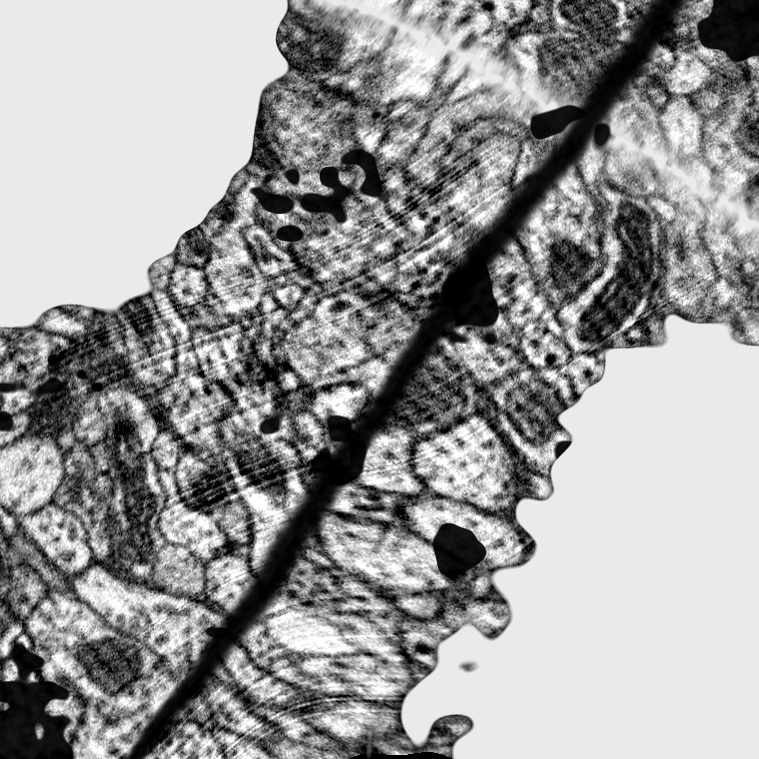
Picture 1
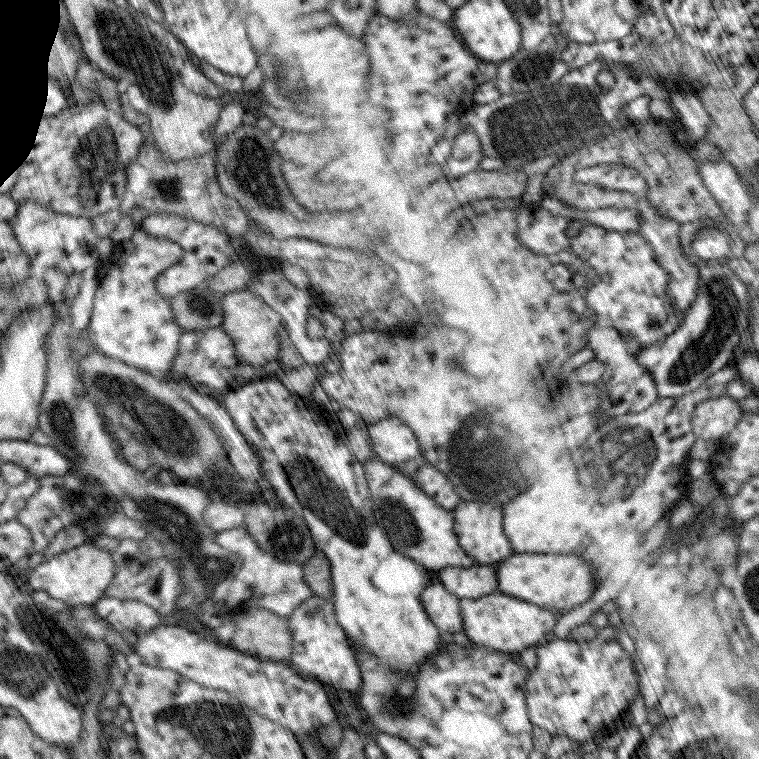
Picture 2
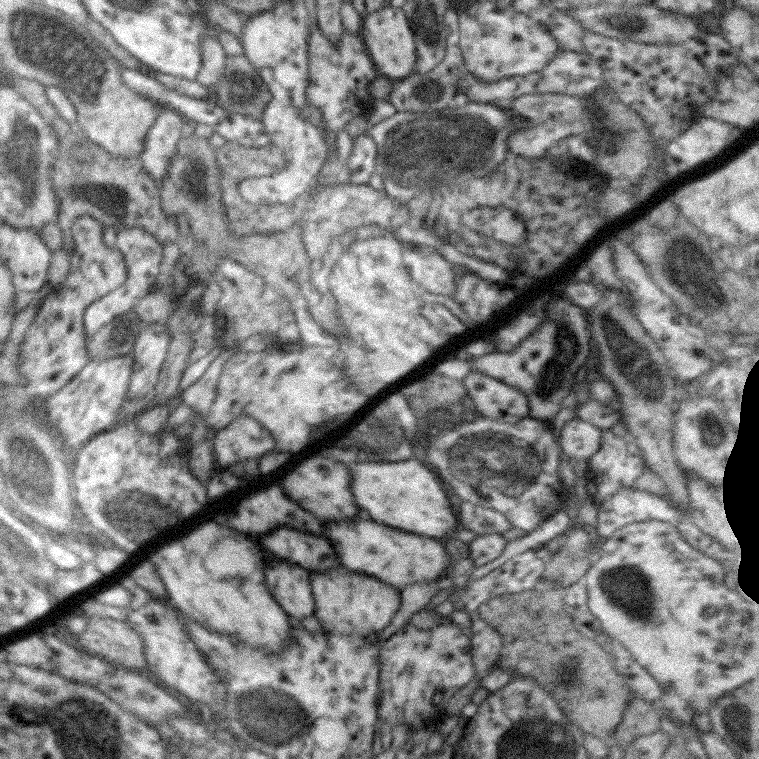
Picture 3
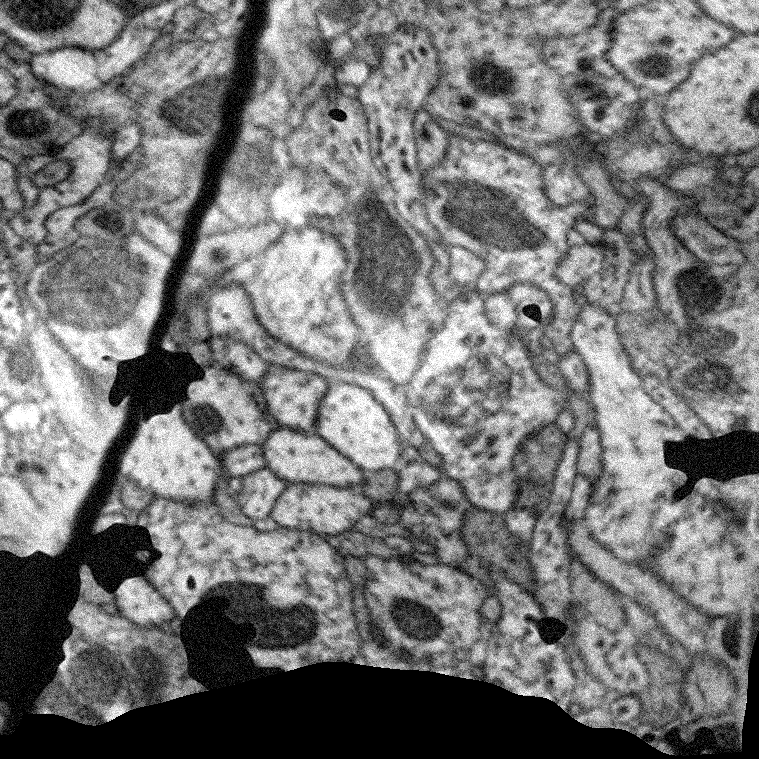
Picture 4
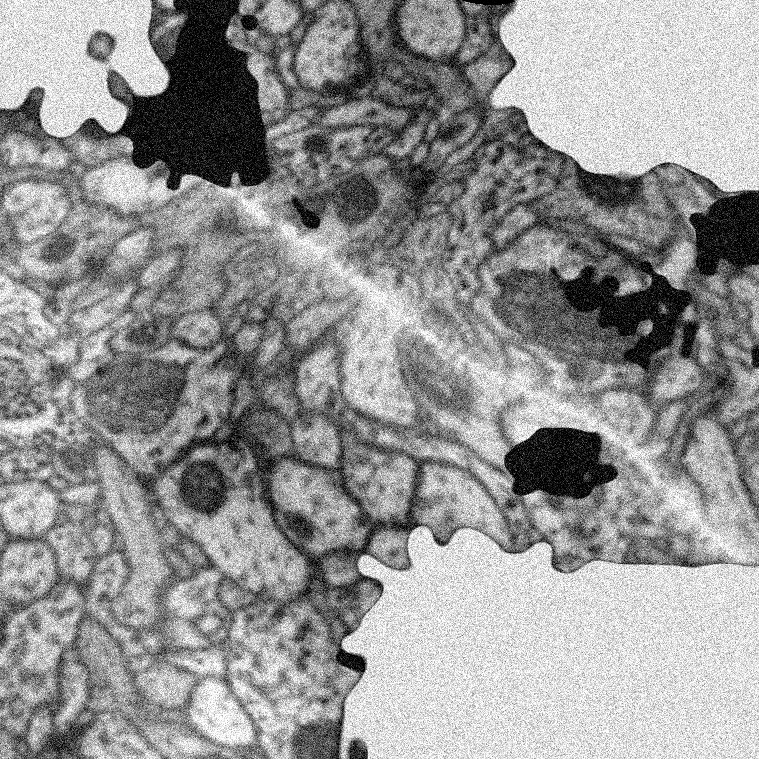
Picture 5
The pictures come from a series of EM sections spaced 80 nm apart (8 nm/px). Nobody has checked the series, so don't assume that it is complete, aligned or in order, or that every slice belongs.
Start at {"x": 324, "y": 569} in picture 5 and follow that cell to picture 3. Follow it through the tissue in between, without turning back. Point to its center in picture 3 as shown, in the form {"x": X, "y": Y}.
{"x": 306, "y": 552}

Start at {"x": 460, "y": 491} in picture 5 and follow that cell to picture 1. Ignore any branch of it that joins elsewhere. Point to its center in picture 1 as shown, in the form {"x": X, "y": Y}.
{"x": 473, "y": 465}

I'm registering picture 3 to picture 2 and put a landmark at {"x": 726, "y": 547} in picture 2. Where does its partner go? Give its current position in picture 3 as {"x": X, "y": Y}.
{"x": 589, "y": 549}

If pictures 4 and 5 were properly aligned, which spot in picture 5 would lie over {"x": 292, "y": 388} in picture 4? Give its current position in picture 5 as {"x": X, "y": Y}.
{"x": 387, "y": 481}

